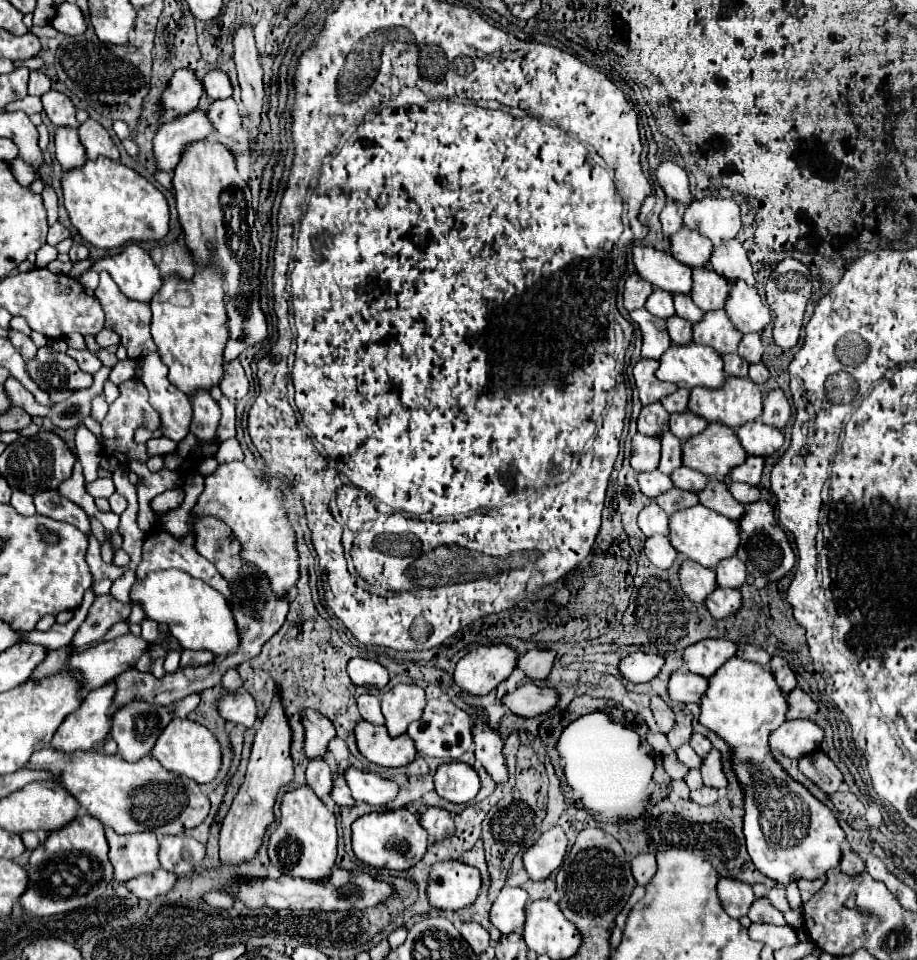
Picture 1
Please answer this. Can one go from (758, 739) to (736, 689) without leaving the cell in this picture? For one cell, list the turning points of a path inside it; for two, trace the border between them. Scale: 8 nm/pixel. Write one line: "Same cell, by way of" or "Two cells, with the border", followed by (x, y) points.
Same cell, by way of (752, 737)

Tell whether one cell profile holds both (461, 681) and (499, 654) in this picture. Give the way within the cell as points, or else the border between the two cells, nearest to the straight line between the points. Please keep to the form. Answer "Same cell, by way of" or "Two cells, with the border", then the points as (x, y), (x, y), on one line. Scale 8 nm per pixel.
Same cell, by way of (469, 681)

